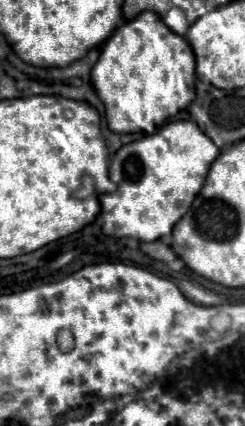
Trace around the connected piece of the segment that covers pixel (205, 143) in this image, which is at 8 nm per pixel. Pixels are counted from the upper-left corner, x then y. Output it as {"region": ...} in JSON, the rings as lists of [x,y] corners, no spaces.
{"region":[[[170,121],[158,133],[146,135],[140,141],[128,143],[122,149],[118,149],[110,165],[110,179],[118,185],[118,189],[114,193],[100,195],[102,219],[104,219],[102,231],[106,235],[132,237],[138,241],[156,241],[172,233],[172,227],[180,221],[180,217],[184,217],[194,197],[202,189],[208,169],[218,157],[218,153],[220,153],[218,147],[212,145],[210,137],[202,133],[194,121]]]}

